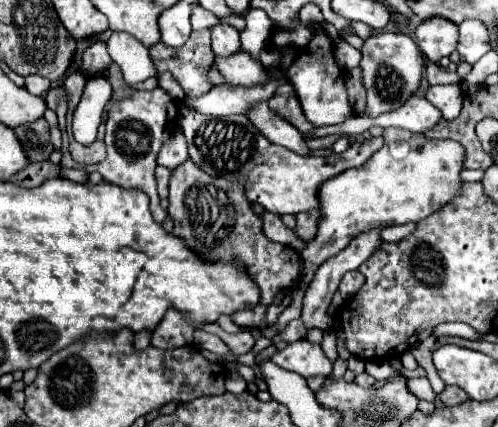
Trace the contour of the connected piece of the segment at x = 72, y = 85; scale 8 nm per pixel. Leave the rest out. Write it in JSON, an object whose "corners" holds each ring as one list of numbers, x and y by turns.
{"corners":[[70,74,66,80,64,80,64,90,66,90,66,94,68,94,68,110,66,114,66,122,67,122,67,132,71,135,72,133,72,112,74,112,74,108,76,108,76,104,80,102,80,96,82,96,82,88,84,88,84,84,86,84,86,76,84,74]]}

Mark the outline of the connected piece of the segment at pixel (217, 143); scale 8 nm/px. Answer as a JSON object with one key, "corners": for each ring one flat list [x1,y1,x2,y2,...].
{"corners":[[180,106,180,126,188,142,188,154,192,162,208,172,210,176,220,176,228,182,244,184,246,198,254,204,262,204,268,212,274,214,298,214,312,208,318,208,318,186,348,170,362,166,378,148,382,148,384,138,368,138,364,142,354,142,342,154,330,156,298,156,288,148,272,144,258,128,252,128,252,122,246,116,202,116,198,112]]}

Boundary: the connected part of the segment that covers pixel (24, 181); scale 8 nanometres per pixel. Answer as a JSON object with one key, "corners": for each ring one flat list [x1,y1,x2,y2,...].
{"corners":[[46,160,46,162,38,162,38,164,26,166,22,172,14,174,10,178,10,182,20,184,24,188,32,188,32,186,38,186,38,184,50,180,50,178,58,178,60,170,62,170,60,164,52,164,50,160]]}

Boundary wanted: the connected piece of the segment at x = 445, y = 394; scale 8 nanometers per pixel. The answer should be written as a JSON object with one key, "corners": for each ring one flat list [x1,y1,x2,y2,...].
{"corners":[[446,386,446,388,438,394,438,398,440,398,440,402,442,402,444,406,456,406,456,404,468,400,468,394,466,394,462,388]]}

